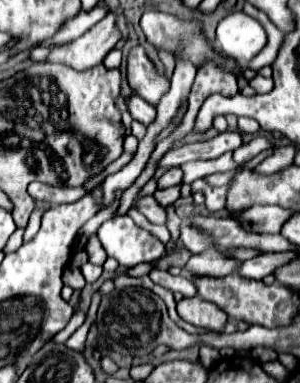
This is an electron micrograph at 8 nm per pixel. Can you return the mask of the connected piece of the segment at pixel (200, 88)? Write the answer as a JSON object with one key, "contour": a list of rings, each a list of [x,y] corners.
{"contour":[[[205,59],[197,69],[197,77],[195,77],[193,89],[189,93],[189,109],[183,119],[189,119],[189,123],[195,123],[195,117],[197,117],[203,101],[207,99],[207,95],[211,95],[215,91],[221,95],[227,95],[227,97],[237,95],[239,93],[237,77],[231,71],[225,71],[223,67],[219,67],[215,61]]]}

